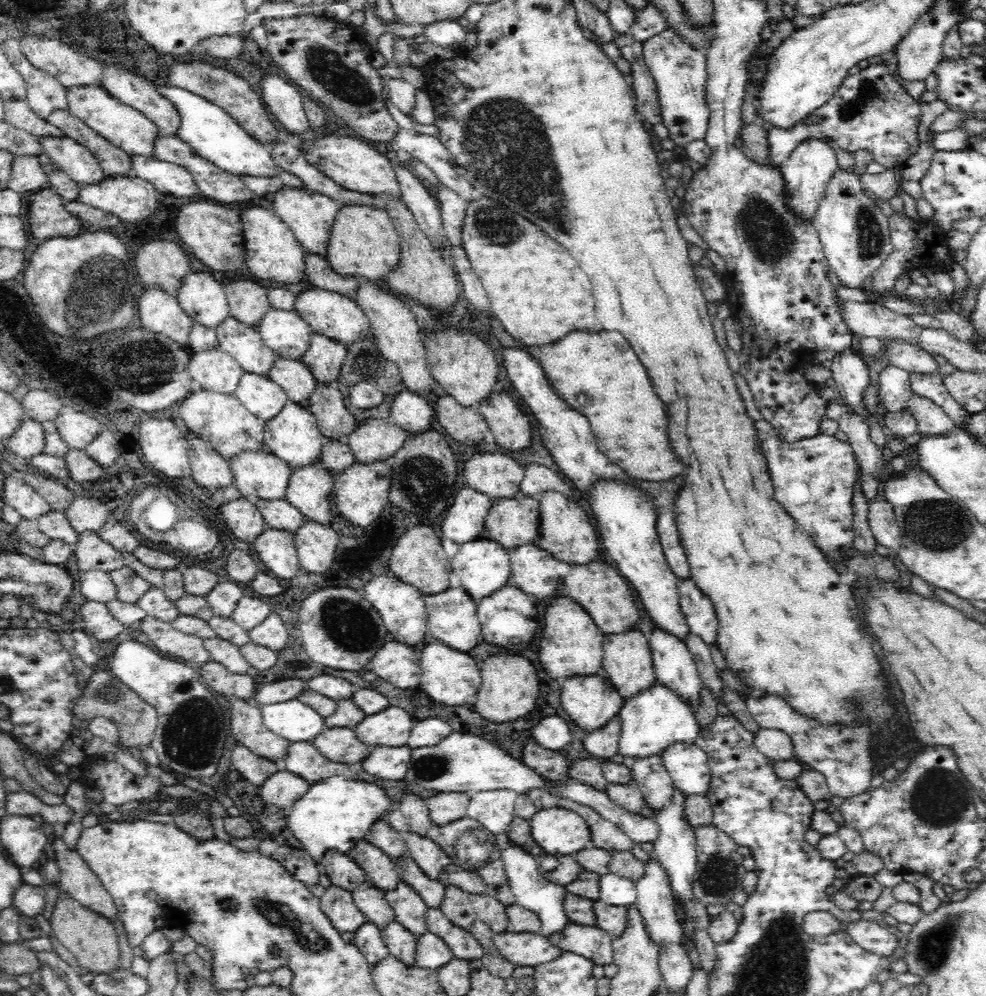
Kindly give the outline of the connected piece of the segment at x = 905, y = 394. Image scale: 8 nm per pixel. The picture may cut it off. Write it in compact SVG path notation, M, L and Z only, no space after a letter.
M886 364L879 374L879 408L885 412L903 412L904 404L910 398L912 387L910 386L910 373L897 366Z

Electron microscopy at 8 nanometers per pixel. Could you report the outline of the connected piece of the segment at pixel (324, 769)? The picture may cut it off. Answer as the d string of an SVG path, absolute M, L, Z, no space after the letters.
M312 741L291 742L285 750L281 765L284 770L310 783L330 776L343 776L357 781L371 779L364 776L367 772L361 762L344 764L328 760Z

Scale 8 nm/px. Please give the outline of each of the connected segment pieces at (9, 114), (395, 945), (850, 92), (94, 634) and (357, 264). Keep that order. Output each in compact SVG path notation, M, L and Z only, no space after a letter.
M10 98L4 100L3 120L16 128L25 130L40 139L42 136L65 136L57 126L40 118L28 104L26 99Z
M390 921L381 929L383 941L389 950L389 956L404 962L408 966L415 965L417 936L408 932L399 921Z
M888 58L888 64L870 64L856 76L848 76L842 81L834 96L822 107L808 115L804 122L792 131L769 130L768 153L772 166L780 166L806 138L823 138L838 144L848 152L866 150L874 155L877 162L886 169L900 168L918 151L918 124L920 124L920 102L910 98L898 82L899 58Z
M86 600L79 610L83 620L82 629L93 641L96 638L102 642L114 640L126 631L125 626L114 618L106 603Z
M353 203L341 205L332 228L329 229L326 258L336 272L354 278L368 277L381 280L388 277L400 257L400 237L389 213L375 205Z

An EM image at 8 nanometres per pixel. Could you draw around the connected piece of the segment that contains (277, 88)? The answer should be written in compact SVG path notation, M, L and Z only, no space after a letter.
M266 74L260 86L262 86L262 100L266 102L268 110L272 110L280 127L298 137L313 134L310 119L306 116L302 105L302 94L294 85L286 84L276 74Z

